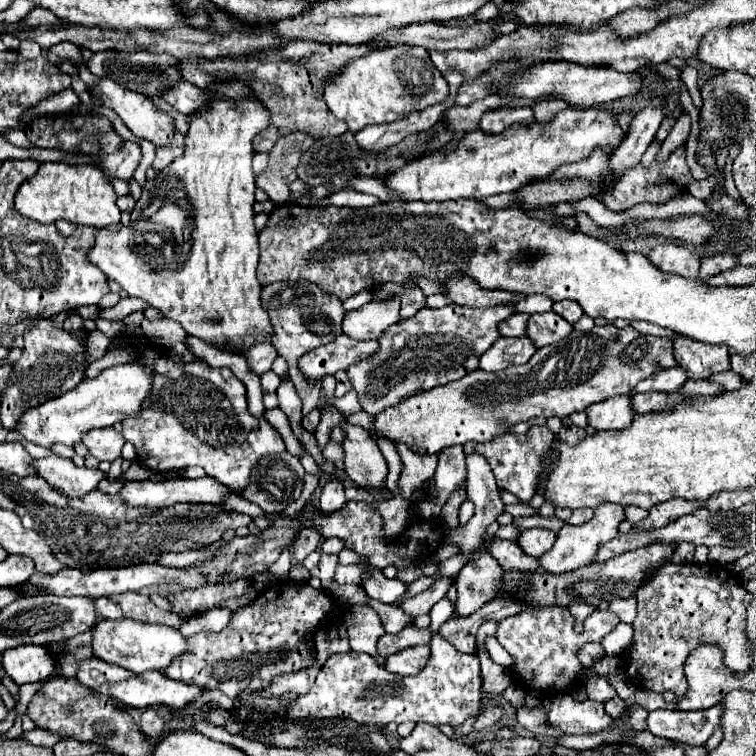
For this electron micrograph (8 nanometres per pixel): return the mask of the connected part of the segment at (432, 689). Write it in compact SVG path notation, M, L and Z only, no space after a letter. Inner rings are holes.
M444 596L430 610L430 660L428 666L418 676L398 676L390 674L386 668L380 668L370 654L348 652L330 656L318 672L318 678L308 694L302 694L298 702L286 704L278 698L258 698L254 694L242 694L240 698L248 700L248 706L234 710L238 722L252 722L260 726L264 720L280 730L282 718L290 718L294 722L314 718L334 718L346 716L358 724L376 724L386 726L390 722L428 722L428 724L448 724L452 728L460 726L468 716L474 716L482 710L482 676L480 676L480 660L476 654L458 652L452 644L440 636L440 626L454 616L454 604Z

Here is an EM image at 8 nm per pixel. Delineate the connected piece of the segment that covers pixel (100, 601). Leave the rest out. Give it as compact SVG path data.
M96 598L94 602L98 604L98 612L102 612L102 618L110 618L110 620L124 618L124 614L118 608L118 604L114 604L110 598Z

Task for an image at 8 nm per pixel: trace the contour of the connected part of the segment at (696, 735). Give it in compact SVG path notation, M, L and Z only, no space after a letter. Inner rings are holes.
M722 704L698 712L654 710L648 716L648 730L660 738L686 742L690 746L702 746L720 726L722 712Z

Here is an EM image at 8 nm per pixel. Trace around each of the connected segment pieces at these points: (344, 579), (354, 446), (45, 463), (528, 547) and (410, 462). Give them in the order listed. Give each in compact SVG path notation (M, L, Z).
M358 564L352 566L336 566L336 574L334 574L334 582L338 584L360 584L360 576L362 576L362 568Z
M342 418L338 426L346 434L342 442L346 476L358 486L382 486L388 476L388 466L368 430L358 424L350 424L346 418Z
M46 456L32 462L32 468L36 476L44 478L52 488L62 492L62 496L74 498L82 496L98 486L98 482L104 478L104 472L92 470L92 468L78 468L72 460L60 458L60 456Z
M532 528L520 534L518 544L520 548L528 554L528 556L536 556L540 558L544 552L548 552L554 546L556 534L552 530L544 530L544 528Z
M396 444L395 446L402 462L404 462L404 470L398 478L398 490L400 490L400 496L410 500L422 488L422 484L434 476L438 454L414 456L414 452L410 452L406 448L406 444Z

